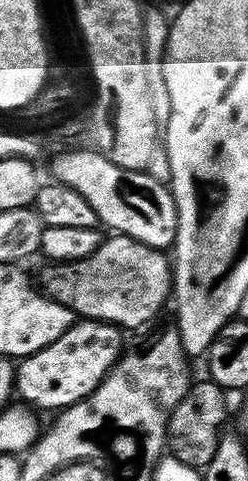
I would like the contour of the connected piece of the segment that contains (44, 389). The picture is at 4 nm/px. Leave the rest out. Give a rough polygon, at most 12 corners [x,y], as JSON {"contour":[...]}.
{"contour":[[79,318],[16,367],[31,408],[73,406],[123,354],[113,323]]}

